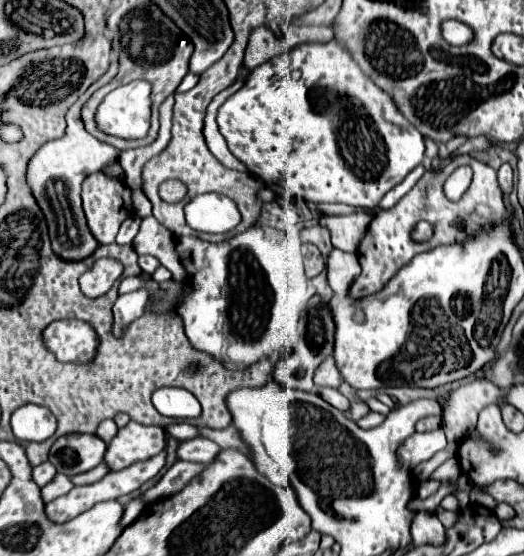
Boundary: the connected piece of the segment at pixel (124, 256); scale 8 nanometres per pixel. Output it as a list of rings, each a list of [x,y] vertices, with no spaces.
[[[111,243],[111,245],[101,245],[97,251],[95,251],[97,259],[99,257],[113,257],[113,259],[119,259],[125,267],[123,271],[123,277],[129,277],[129,275],[137,275],[137,253],[133,249],[133,245],[117,245],[117,243]]]

